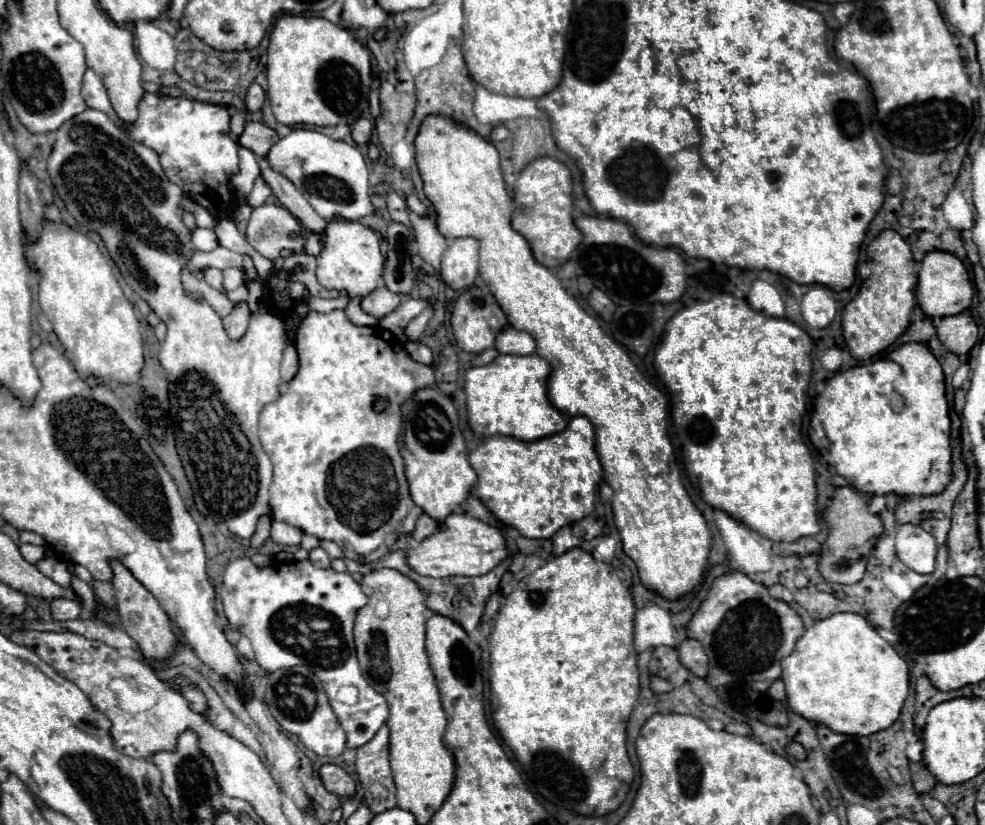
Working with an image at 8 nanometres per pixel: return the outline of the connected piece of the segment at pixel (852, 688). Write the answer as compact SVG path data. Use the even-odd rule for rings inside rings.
M835 613L817 621L781 665L791 711L835 733L863 737L891 727L909 695L907 663L857 613Z

